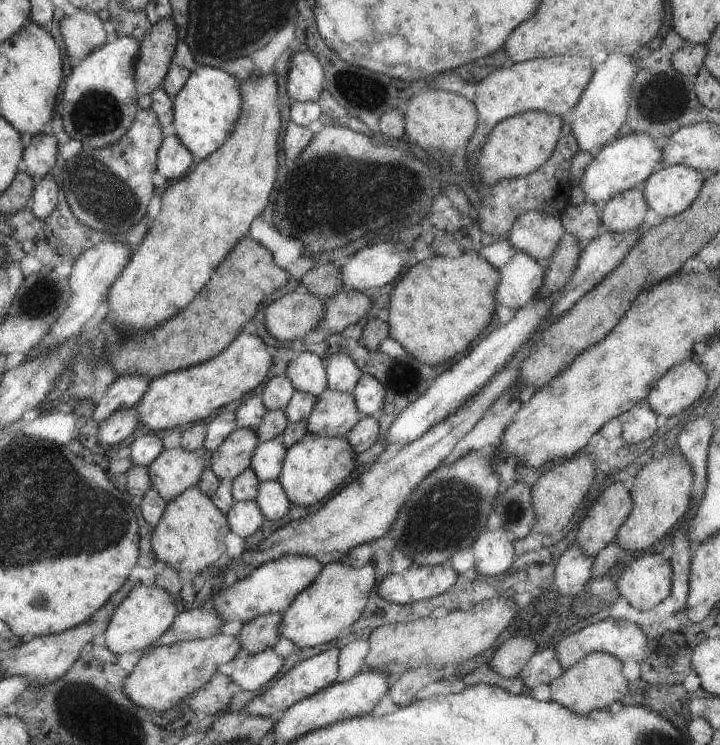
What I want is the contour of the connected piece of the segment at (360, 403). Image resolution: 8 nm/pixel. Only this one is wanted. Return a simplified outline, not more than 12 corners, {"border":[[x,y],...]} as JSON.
{"border":[[362,374],[350,394],[362,417],[383,407],[383,386]]}

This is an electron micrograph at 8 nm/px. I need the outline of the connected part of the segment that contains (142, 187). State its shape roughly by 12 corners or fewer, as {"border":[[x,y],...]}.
{"border":[[149,108],[116,142],[61,170],[77,222],[121,234],[141,221],[164,138]]}

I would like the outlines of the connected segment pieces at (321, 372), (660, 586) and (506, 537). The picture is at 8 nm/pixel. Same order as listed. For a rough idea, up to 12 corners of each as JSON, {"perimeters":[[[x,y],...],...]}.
{"perimeters":[[[304,351],[284,368],[294,391],[317,397],[324,362]],[[659,554],[627,564],[614,585],[637,611],[670,594]],[[484,531],[470,546],[474,570],[493,577],[516,558],[514,537]]]}

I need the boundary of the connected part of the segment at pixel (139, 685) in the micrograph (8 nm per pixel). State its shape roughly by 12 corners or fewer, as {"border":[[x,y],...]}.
{"border":[[219,631],[140,656],[122,690],[167,710],[240,649]]}

